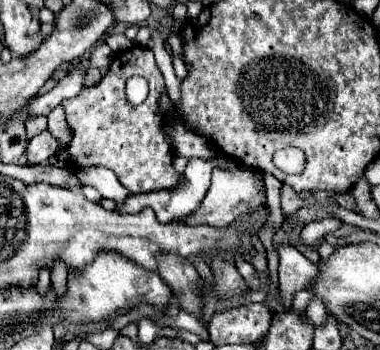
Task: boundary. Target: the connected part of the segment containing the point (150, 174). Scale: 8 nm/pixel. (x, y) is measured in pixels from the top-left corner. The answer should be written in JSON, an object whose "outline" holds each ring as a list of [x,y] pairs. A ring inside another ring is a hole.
{"outline":[[[134,45],[128,51],[122,51],[122,55],[114,57],[110,71],[98,85],[84,89],[82,95],[66,99],[62,103],[66,111],[66,121],[74,135],[68,145],[72,165],[80,169],[90,165],[112,169],[118,181],[130,193],[146,193],[176,187],[182,181],[182,175],[176,173],[176,169],[172,167],[172,147],[168,143],[162,113],[158,109],[164,91],[164,77],[156,67],[154,53],[150,49]],[[134,75],[144,77],[150,85],[146,101],[136,107],[128,103],[124,93],[126,81]]]}

